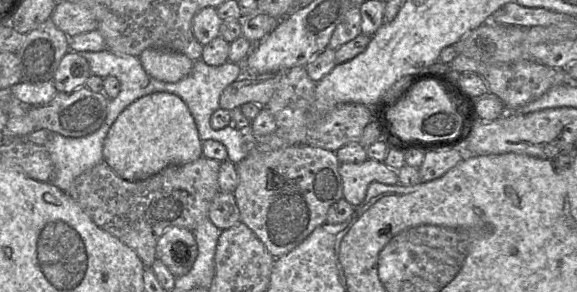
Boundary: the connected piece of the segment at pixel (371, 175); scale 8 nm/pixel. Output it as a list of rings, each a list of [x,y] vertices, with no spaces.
[[[368,158],[362,163],[341,163],[339,173],[343,183],[343,196],[354,207],[360,205],[365,199],[367,188],[372,182],[379,182],[386,185],[399,183],[398,170],[393,170],[384,162]]]

